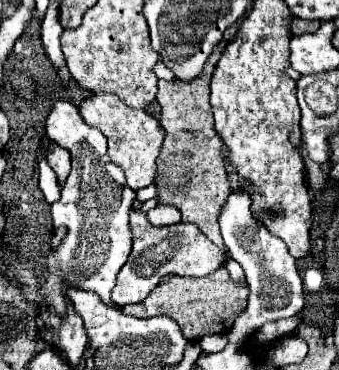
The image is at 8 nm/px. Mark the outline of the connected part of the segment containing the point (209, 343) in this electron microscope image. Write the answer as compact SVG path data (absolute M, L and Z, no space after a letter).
M235 189L229 193L225 205L221 207L219 225L221 225L221 235L229 251L229 257L233 257L245 271L249 296L245 311L239 315L239 319L229 329L227 337L223 333L217 333L217 335L205 335L199 341L203 353L221 351L221 347L227 345L227 339L233 344L242 343L263 323L285 319L285 317L295 317L303 309L303 283L301 283L295 259L289 253L287 245L279 237L271 235L265 229L265 225L253 217L251 195L247 191Z

